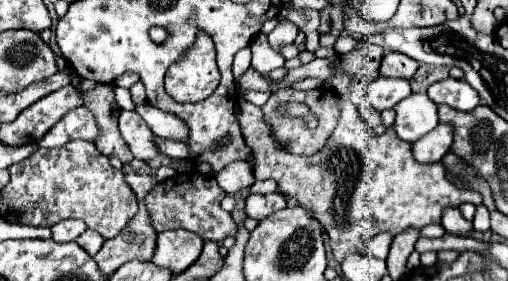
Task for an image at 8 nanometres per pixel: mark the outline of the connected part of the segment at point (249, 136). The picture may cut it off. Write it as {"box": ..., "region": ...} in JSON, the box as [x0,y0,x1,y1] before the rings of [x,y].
{"box":[237,97,483,263],"region":[[[339,97],[339,109],[341,109],[341,121],[329,141],[317,151],[313,157],[297,157],[289,155],[285,149],[277,149],[273,141],[261,141],[261,109],[253,103],[239,99],[237,103],[237,121],[241,125],[243,137],[247,145],[253,147],[257,165],[255,165],[255,179],[275,179],[279,185],[279,193],[291,195],[297,199],[297,203],[305,203],[311,211],[315,211],[317,219],[323,223],[329,239],[333,257],[341,263],[347,253],[367,253],[365,243],[379,235],[379,233],[391,233],[399,235],[407,229],[423,229],[429,223],[441,223],[441,215],[447,207],[459,207],[461,203],[473,203],[481,205],[483,199],[477,191],[469,189],[457,189],[449,181],[445,181],[443,165],[441,163],[419,163],[415,161],[411,153],[411,143],[397,137],[397,133],[389,127],[383,135],[373,135],[373,131],[365,125],[365,121],[359,117],[357,107],[345,99]]]}

